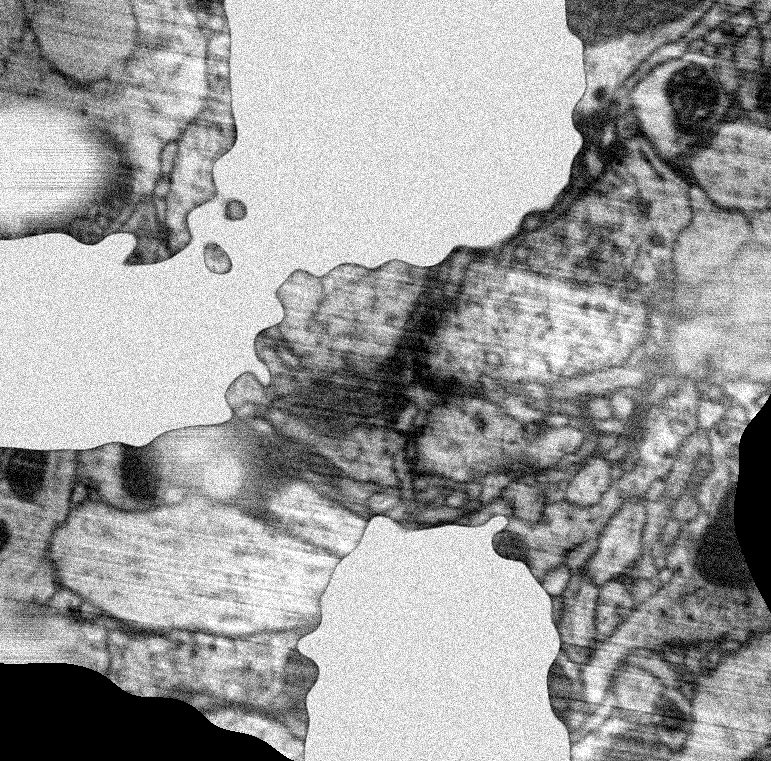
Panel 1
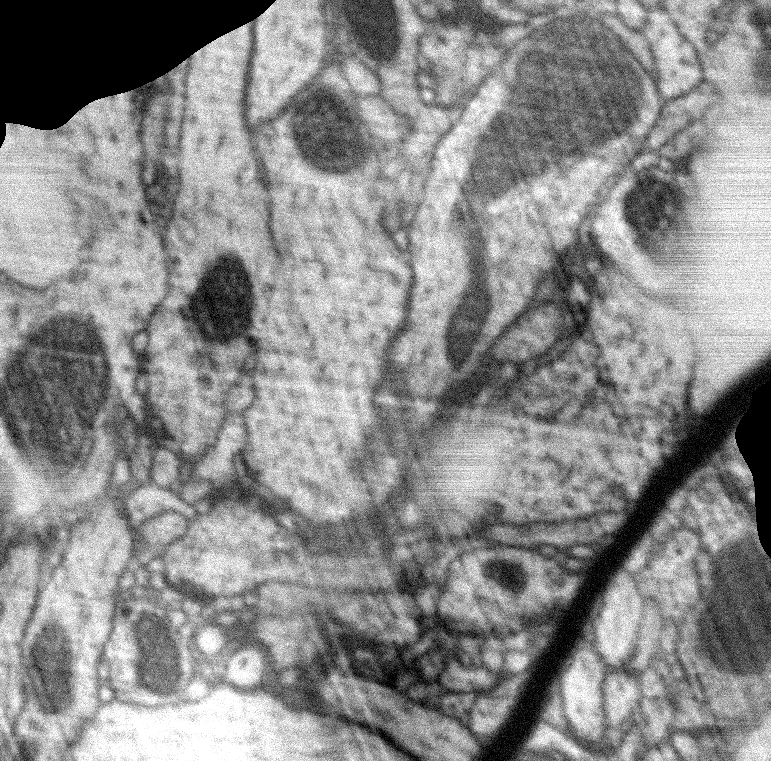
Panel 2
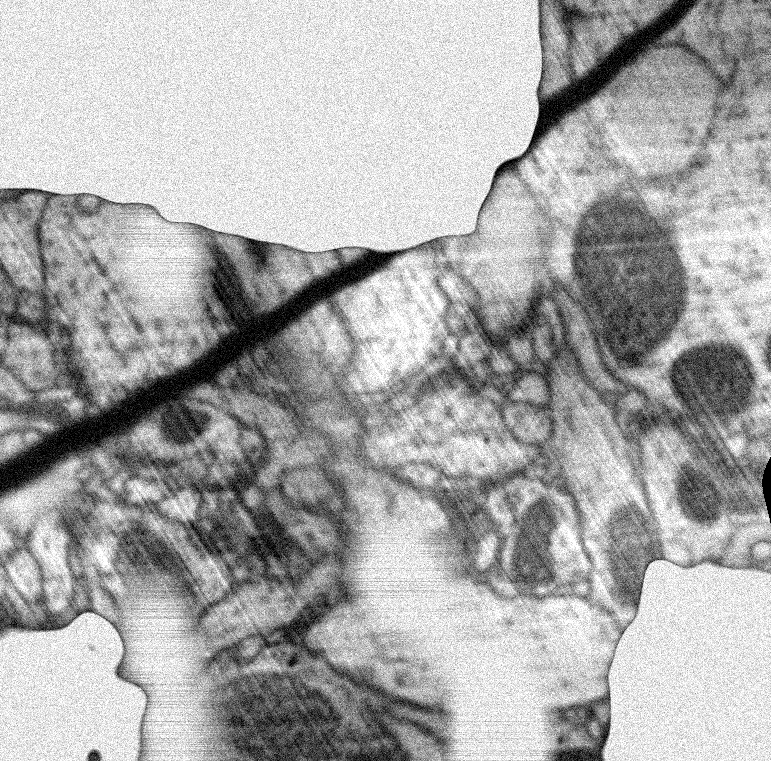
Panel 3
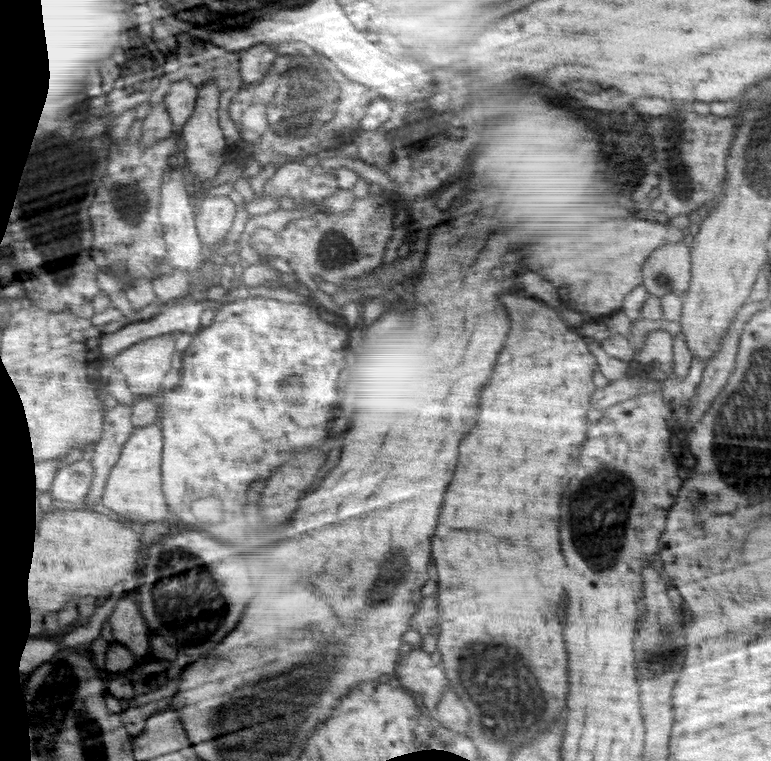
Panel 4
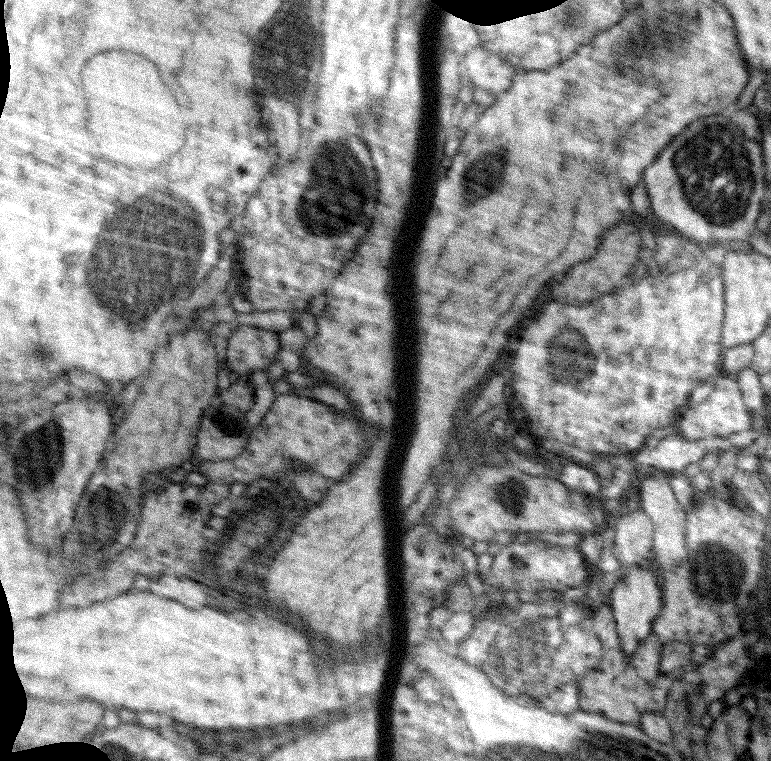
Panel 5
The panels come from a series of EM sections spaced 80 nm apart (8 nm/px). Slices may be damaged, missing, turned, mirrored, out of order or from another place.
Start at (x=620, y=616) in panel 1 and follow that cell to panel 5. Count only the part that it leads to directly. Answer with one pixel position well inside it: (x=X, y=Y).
(x=646, y=659)

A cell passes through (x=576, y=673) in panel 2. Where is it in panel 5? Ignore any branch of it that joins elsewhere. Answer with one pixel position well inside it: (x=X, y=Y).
(x=636, y=603)

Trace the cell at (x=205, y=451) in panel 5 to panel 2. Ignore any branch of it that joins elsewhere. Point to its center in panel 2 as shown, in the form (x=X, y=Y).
(x=167, y=528)

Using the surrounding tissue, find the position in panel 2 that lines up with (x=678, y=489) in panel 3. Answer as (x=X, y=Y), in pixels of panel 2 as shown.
(x=5, y=592)

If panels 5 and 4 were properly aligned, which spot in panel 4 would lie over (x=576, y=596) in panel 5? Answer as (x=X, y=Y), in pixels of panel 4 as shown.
(x=262, y=159)

